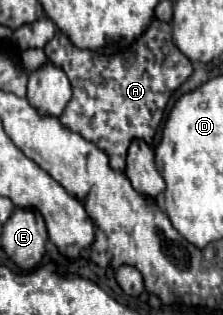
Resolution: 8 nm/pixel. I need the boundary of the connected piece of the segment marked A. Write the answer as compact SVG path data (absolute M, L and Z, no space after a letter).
M153 20L133 44L115 54L49 42L45 46L45 56L57 66L63 66L73 88L73 96L59 117L61 123L99 146L109 156L111 166L121 172L125 170L125 156L131 140L153 140L169 96L193 72L189 58L171 42L171 26L161 20Z

